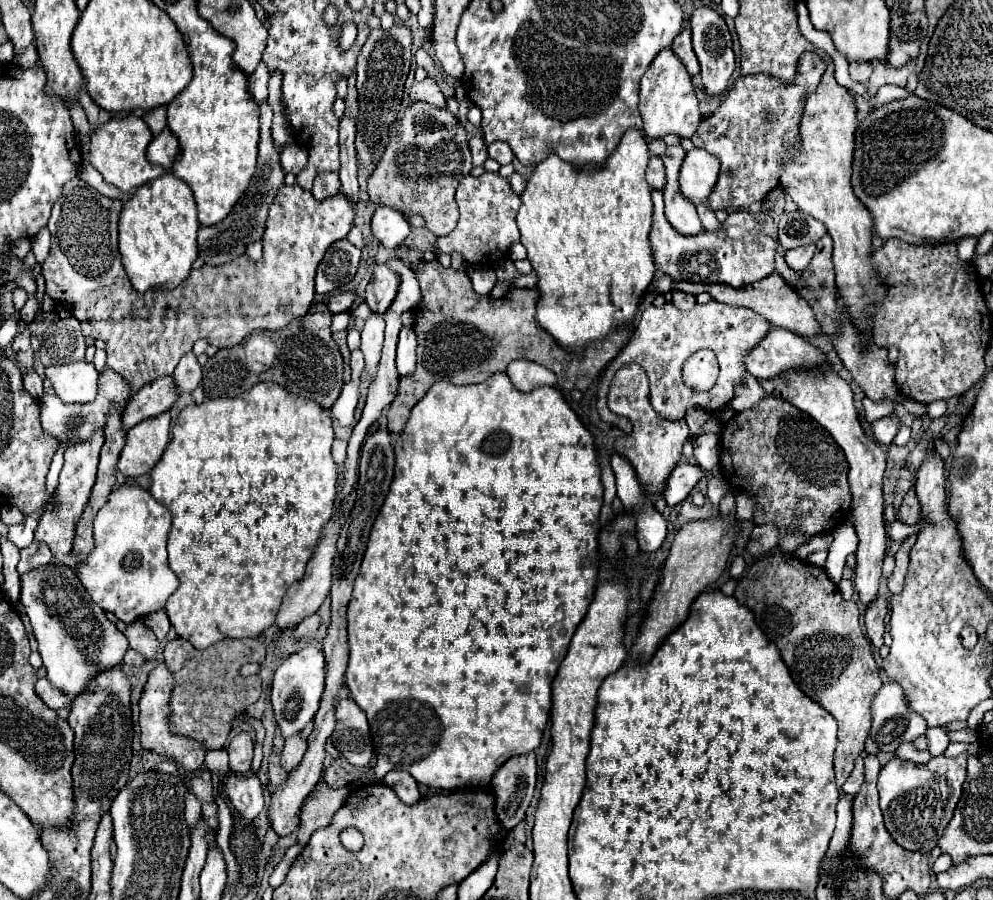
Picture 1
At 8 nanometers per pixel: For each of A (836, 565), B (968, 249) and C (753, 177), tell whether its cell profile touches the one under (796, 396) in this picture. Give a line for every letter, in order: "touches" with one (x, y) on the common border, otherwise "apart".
A: touches (857, 538)
B: apart
C: apart

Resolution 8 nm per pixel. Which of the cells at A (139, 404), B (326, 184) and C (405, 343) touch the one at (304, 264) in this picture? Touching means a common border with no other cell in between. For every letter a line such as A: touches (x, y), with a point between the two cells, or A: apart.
A: touches (150, 382)
B: touches (323, 200)
C: apart

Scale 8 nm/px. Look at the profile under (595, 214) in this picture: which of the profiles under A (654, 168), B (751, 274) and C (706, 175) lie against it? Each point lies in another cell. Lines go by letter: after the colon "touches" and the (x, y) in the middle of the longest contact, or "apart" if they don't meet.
A: touches (645, 172)
B: touches (650, 233)
C: apart

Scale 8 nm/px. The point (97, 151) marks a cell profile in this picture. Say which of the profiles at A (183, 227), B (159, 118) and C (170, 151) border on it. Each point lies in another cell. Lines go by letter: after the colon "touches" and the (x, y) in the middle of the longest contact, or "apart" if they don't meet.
A: touches (148, 181)
B: touches (147, 126)
C: touches (147, 158)

